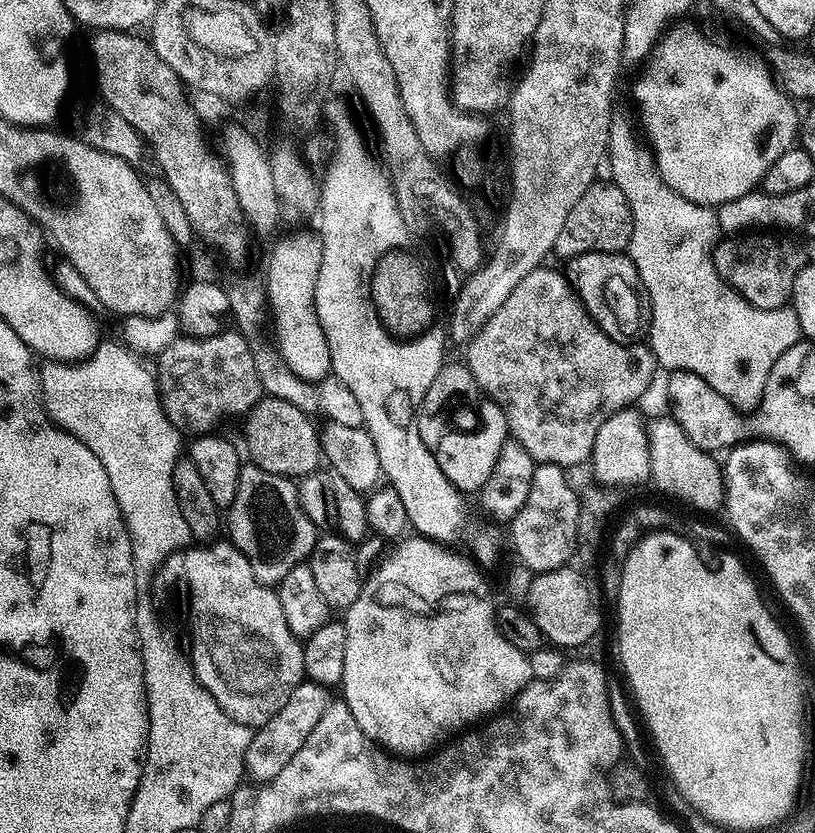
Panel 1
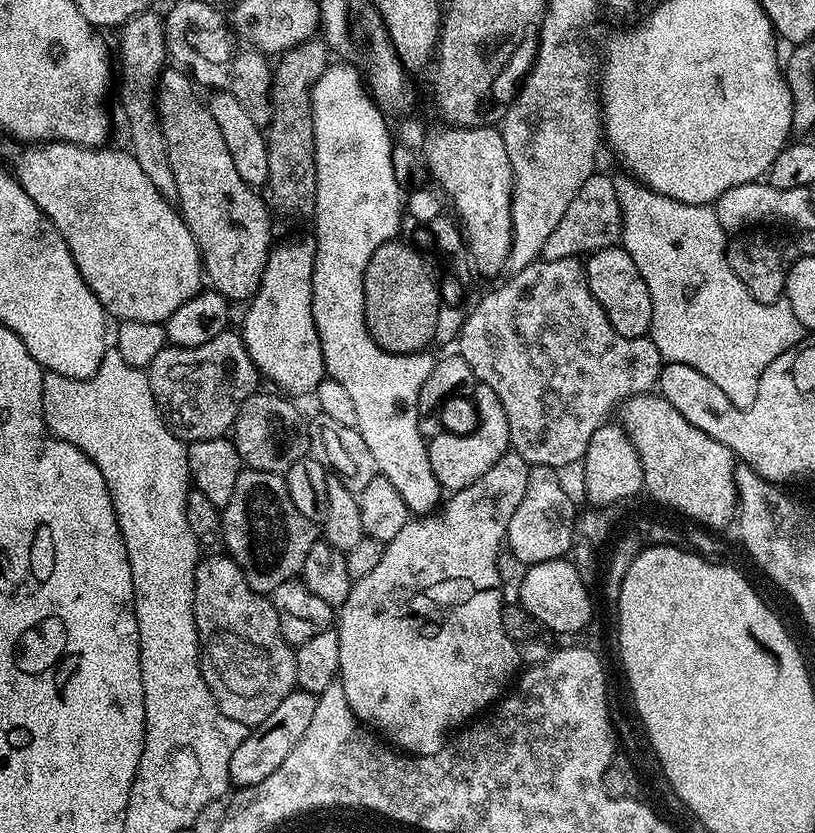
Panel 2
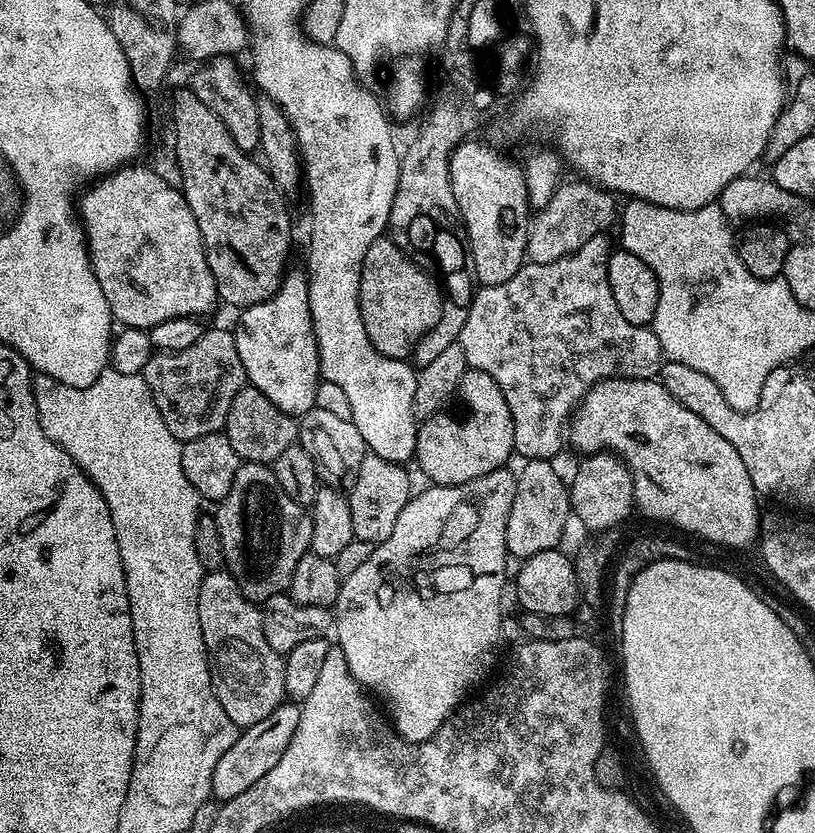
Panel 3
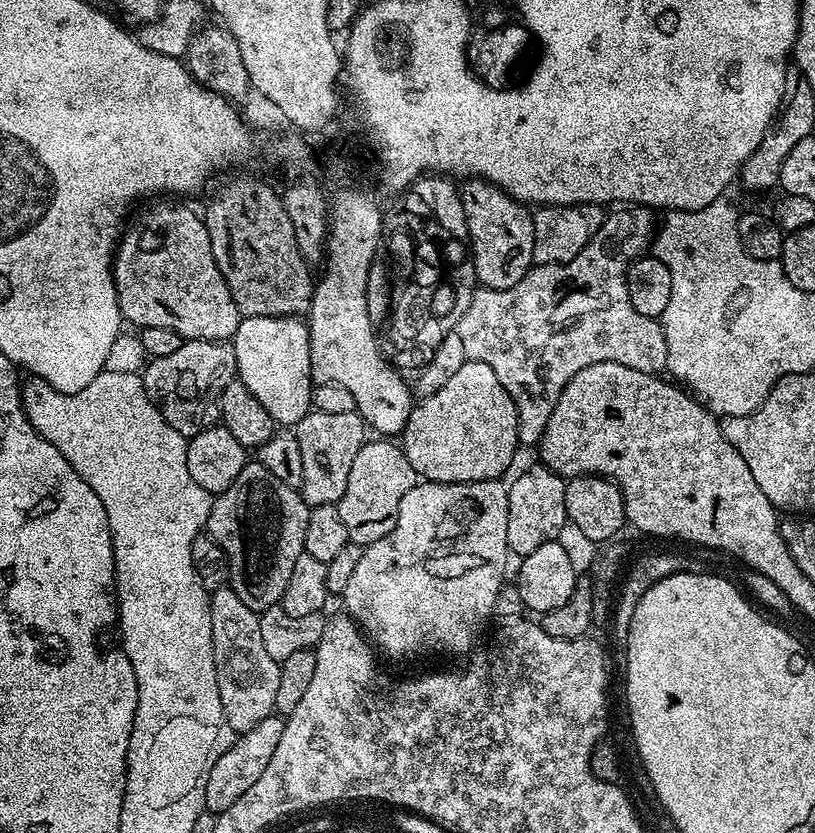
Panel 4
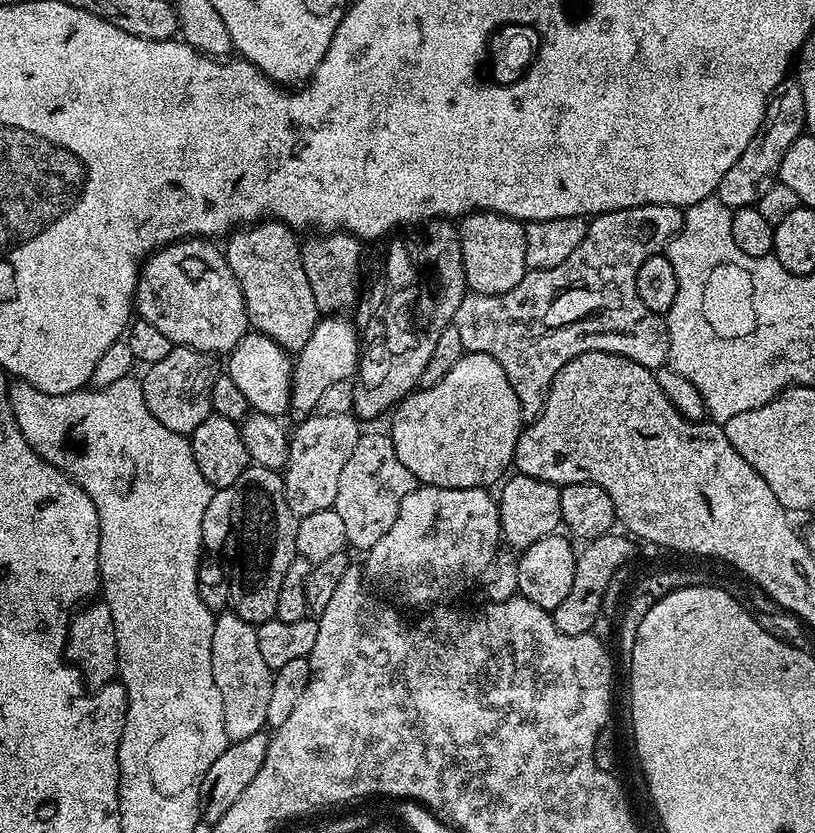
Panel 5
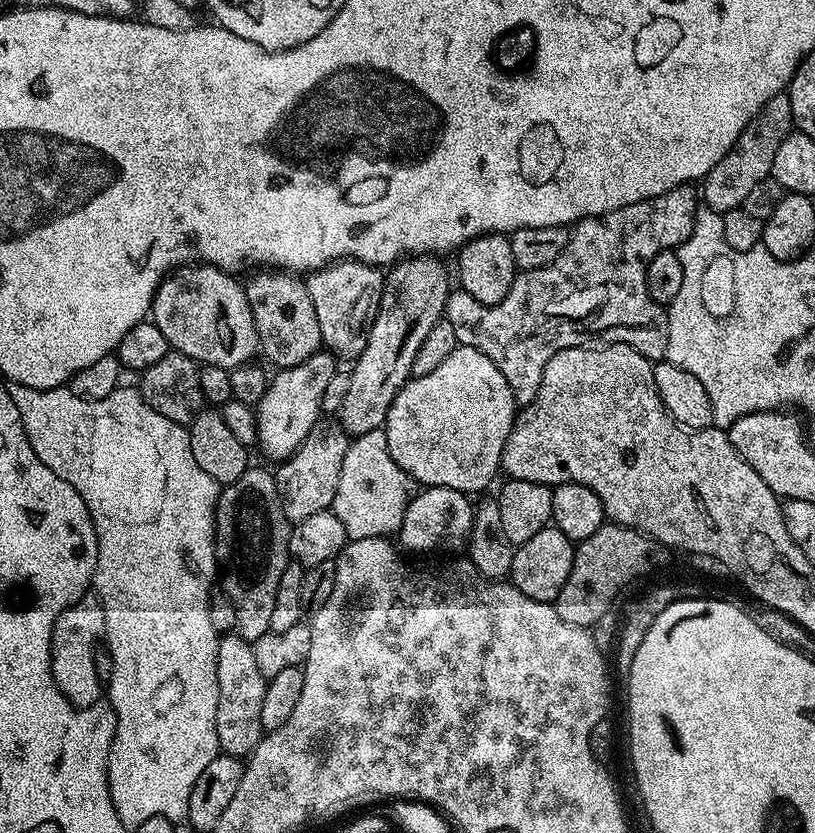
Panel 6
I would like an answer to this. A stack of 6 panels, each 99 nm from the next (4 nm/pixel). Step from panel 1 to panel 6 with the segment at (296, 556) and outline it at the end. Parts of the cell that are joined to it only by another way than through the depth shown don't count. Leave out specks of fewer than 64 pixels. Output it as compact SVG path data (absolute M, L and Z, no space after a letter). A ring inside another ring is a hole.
M249 466L233 484L227 485L216 503L216 558L222 562L222 591L230 598L236 615L236 632L249 642L270 632L270 617L274 610L274 594L278 594L278 582L290 562L290 538L293 525L282 510L280 495L276 489L276 477L264 468Z

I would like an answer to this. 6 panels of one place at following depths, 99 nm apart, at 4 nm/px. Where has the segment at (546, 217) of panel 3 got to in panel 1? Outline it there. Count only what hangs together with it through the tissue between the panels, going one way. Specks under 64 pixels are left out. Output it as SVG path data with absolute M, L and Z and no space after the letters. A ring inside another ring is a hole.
M593 182L582 198L574 202L570 214L566 214L566 223L562 225L562 234L558 234L554 249L557 257L567 258L587 252L624 252L627 249L632 233L630 202L626 202L626 194L622 194L616 184L600 183Z

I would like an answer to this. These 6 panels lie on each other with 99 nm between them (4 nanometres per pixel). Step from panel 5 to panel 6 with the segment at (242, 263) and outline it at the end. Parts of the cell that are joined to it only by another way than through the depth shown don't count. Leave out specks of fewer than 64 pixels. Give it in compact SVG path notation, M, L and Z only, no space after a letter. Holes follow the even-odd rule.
M256 270L249 276L252 277L246 280L244 293L250 302L262 356L276 364L277 369L282 369L298 366L321 351L318 314L314 314L314 302L310 302L307 283L287 270Z

